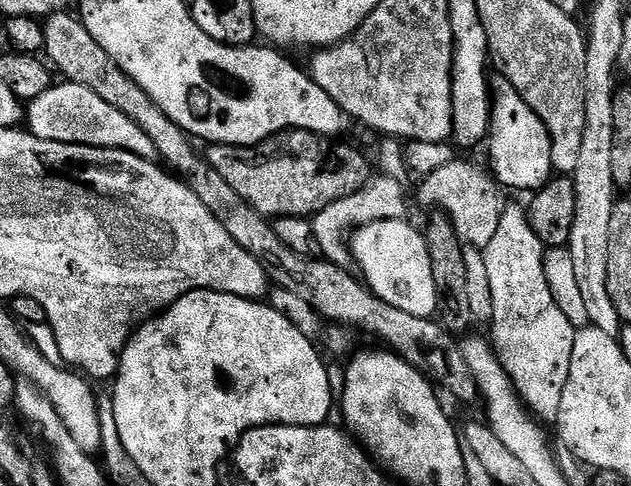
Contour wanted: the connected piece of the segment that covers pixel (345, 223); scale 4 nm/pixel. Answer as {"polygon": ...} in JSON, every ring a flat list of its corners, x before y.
{"polygon":[[376,175,354,195,346,195,346,199,338,199,330,203,330,207,318,211,316,216,311,218,311,222,314,235,318,235,321,254,335,265,351,266,353,260,350,238,355,230,361,225,369,225,375,221,395,221,409,216,408,197,404,194,404,188,405,182,396,181,387,175]]}

